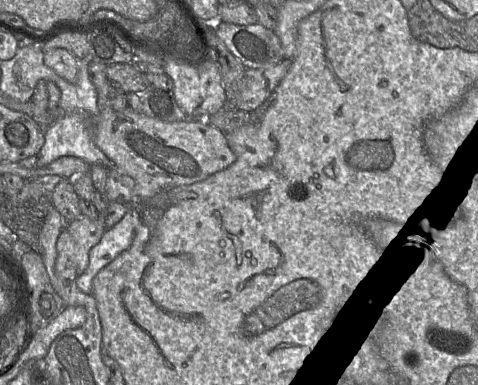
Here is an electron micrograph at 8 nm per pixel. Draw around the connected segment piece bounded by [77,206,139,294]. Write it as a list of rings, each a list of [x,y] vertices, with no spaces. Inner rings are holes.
[[[130,206],[123,218],[113,227],[105,229],[101,240],[91,248],[89,264],[77,279],[78,288],[85,294],[93,293],[93,279],[106,265],[120,253],[128,249],[133,241],[139,223],[137,207]]]

